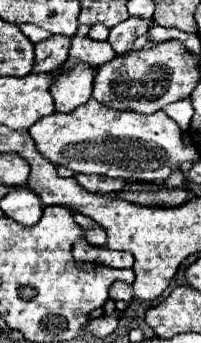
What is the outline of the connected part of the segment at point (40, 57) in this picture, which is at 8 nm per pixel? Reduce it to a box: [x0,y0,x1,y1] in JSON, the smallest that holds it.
[32,34,70,72]

